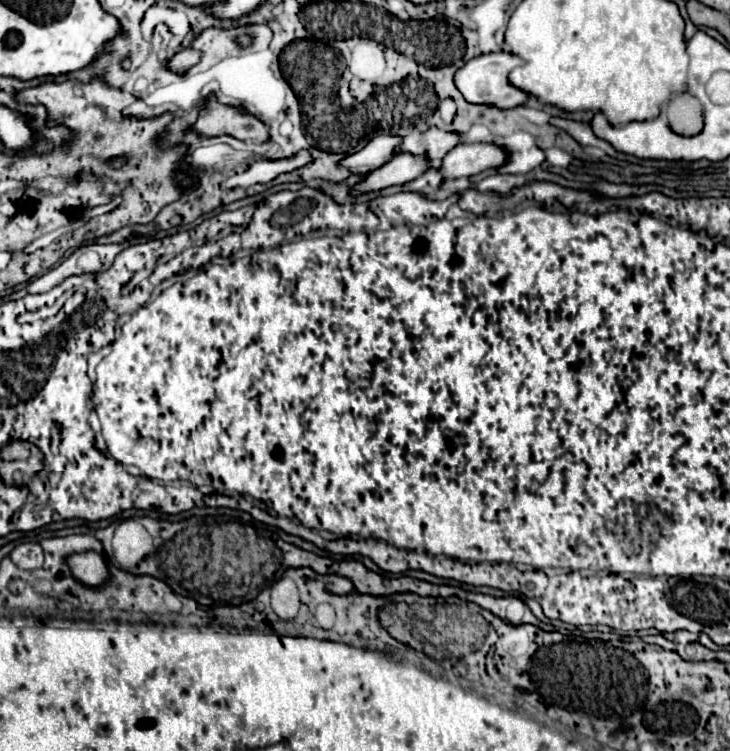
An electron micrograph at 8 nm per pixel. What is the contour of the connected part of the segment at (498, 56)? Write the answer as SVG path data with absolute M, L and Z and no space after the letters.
M493 52L493 54L481 54L473 60L469 60L461 70L457 70L455 74L455 84L461 90L461 94L465 96L467 102L473 104L495 104L499 108L513 108L519 104L527 102L527 92L519 92L519 88L515 88L507 76L513 68L519 68L519 64L523 64L523 60L519 60L519 56L511 56L511 52Z

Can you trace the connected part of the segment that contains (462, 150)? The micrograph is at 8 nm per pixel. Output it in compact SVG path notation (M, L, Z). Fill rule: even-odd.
M493 142L459 144L443 158L441 174L445 180L455 180L463 176L473 176L489 168L499 168L507 164L509 152Z

